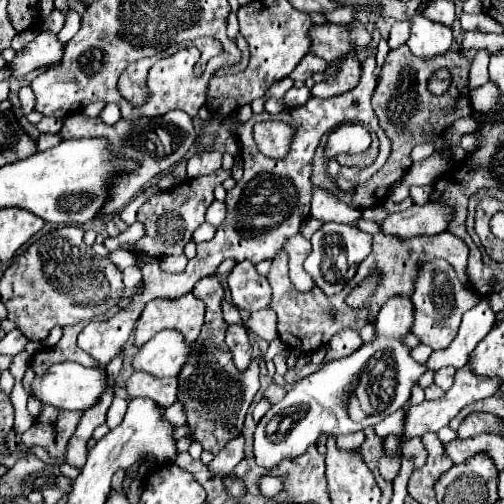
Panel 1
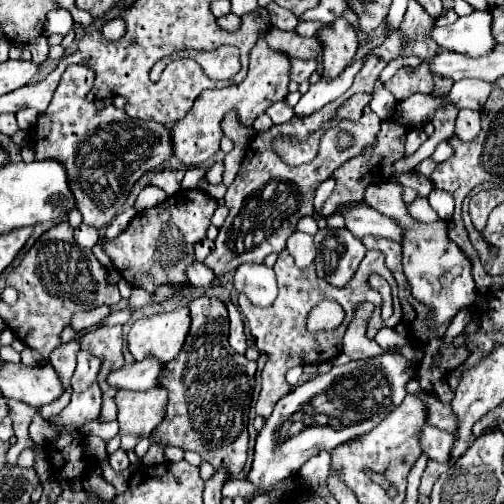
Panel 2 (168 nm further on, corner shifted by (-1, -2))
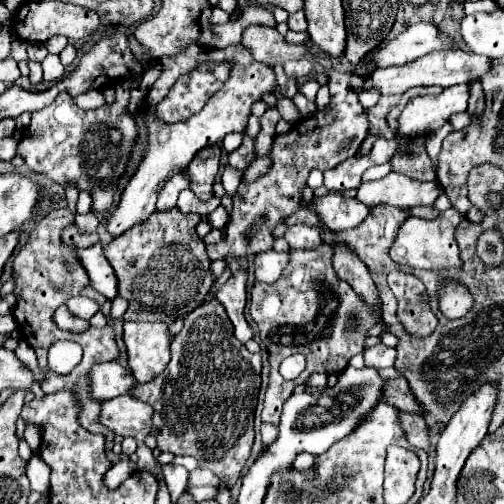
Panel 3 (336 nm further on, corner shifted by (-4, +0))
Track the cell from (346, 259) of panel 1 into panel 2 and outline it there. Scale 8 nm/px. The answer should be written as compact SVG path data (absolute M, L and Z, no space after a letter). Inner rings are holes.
M347 228L319 230L315 234L317 274L335 286L345 286L365 258L367 248Z

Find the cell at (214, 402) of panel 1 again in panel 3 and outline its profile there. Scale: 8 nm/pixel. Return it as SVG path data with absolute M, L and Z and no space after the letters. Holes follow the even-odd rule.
M210 300L186 316L182 332L172 342L172 360L166 366L166 372L158 374L152 382L138 384L130 394L154 406L152 436L162 452L194 456L200 468L212 470L228 486L234 486L254 442L254 410L260 390L260 370L260 354L250 354L246 346L234 338L234 326L226 316L224 306Z

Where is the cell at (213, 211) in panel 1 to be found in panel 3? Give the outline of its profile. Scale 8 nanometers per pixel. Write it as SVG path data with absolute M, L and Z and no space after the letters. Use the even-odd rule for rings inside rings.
M218 206L212 214L208 214L208 222L214 226L214 228L224 228L226 222L228 222L228 212L224 206Z

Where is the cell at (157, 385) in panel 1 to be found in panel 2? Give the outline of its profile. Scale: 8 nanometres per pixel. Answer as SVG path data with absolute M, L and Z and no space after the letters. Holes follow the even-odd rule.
M151 388L149 392L117 392L115 394L117 404L117 422L119 422L119 436L121 436L121 448L133 450L141 438L149 436L151 430L159 424L161 416L165 416L165 404L167 404L167 392L163 388Z

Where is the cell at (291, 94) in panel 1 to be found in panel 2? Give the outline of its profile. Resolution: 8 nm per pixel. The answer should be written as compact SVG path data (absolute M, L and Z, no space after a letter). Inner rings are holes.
M279 100L277 104L273 104L271 108L267 108L267 116L275 122L275 124L281 124L281 122L287 122L293 118L293 110L285 104L285 100Z

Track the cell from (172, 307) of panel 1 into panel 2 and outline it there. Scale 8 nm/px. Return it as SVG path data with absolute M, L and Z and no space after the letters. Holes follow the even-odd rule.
M187 308L141 318L131 326L127 334L129 352L137 362L145 360L147 356L153 356L161 364L167 364L173 358L177 358L187 332L189 332Z

